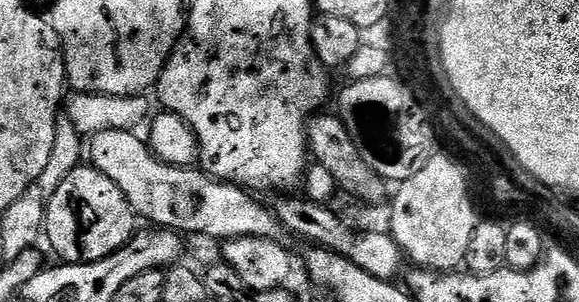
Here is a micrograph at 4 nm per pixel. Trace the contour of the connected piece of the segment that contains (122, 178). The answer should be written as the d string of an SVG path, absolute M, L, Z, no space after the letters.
M106 129L91 136L86 147L86 155L91 166L98 168L130 201L132 210L141 220L149 219L149 224L160 229L167 229L177 233L188 235L190 233L206 233L219 241L225 239L237 239L238 237L266 237L267 239L279 240L282 235L280 221L275 212L270 208L263 207L256 200L255 194L249 193L245 188L236 186L235 183L221 183L219 179L204 172L203 169L191 167L175 167L169 163L163 163L143 138L140 139L135 130L119 131L118 129Z

